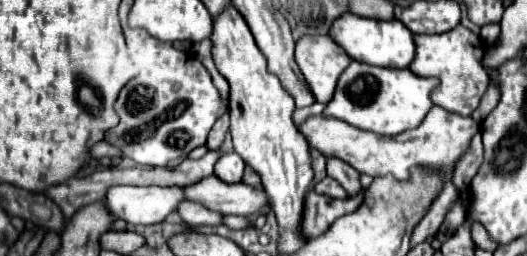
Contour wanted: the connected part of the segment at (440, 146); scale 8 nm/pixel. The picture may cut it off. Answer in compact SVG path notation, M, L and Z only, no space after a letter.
M432 106L430 114L416 126L414 130L406 130L396 136L378 136L374 132L358 130L342 120L328 118L328 116L310 116L304 124L298 126L298 132L306 138L310 148L316 148L326 158L338 158L350 164L360 174L368 174L372 178L392 174L398 180L406 180L410 176L412 166L428 166L444 174L446 180L452 178L452 170L456 160L466 152L470 138L478 132L478 122L470 116L460 116L460 140L456 138L458 130L458 116L444 110L440 106Z

